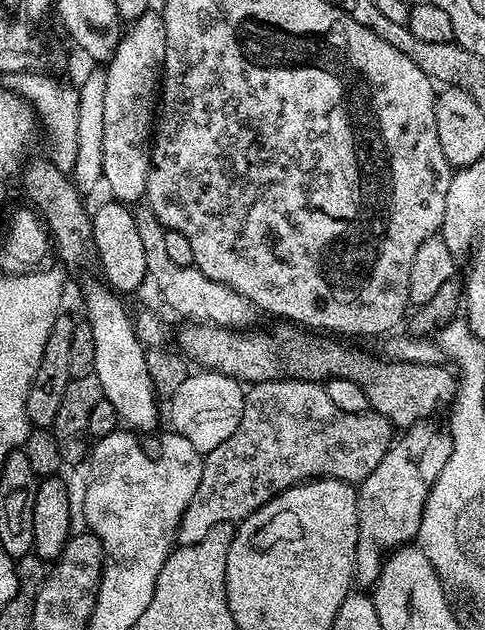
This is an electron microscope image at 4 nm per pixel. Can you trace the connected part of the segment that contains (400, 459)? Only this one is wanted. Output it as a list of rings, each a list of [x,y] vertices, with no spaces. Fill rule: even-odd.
[[[434,422],[415,423],[392,442],[381,465],[358,484],[359,540],[355,554],[355,577],[361,584],[373,585],[383,568],[383,560],[392,549],[410,544],[421,529],[421,517],[432,477],[439,474],[451,452],[451,436],[434,427]]]

